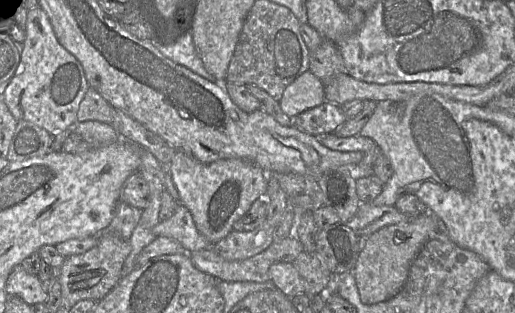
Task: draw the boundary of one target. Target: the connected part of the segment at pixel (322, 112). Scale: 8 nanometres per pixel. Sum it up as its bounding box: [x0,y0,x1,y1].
[292,101,346,136]

